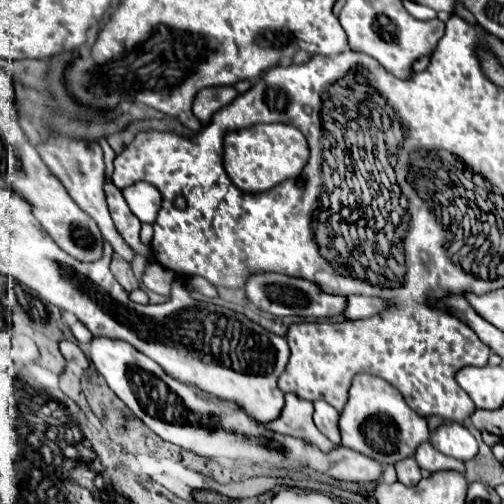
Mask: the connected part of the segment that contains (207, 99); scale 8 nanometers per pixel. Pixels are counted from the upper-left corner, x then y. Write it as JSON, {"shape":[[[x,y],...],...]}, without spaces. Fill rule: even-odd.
{"shape":[[[208,87],[204,91],[200,91],[196,95],[194,101],[194,115],[200,119],[202,125],[206,125],[210,121],[210,117],[226,107],[228,103],[232,103],[232,99],[236,97],[236,89],[234,87]]]}

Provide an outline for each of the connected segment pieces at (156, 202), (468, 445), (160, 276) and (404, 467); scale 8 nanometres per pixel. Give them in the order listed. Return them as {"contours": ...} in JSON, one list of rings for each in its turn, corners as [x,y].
{"contours":[[[[138,181],[138,183],[122,189],[122,195],[124,195],[128,207],[132,209],[132,213],[140,221],[146,221],[146,223],[156,221],[156,215],[162,205],[162,195],[160,195],[158,187],[146,183],[146,181]]],[[[446,423],[432,431],[430,443],[444,455],[468,461],[478,453],[478,443],[472,433],[460,423]]],[[[150,263],[142,275],[142,283],[146,289],[156,291],[160,295],[170,293],[170,283],[174,279],[174,273],[168,269],[162,269],[158,263]]],[[[408,457],[408,459],[400,461],[400,463],[396,463],[394,467],[396,467],[396,473],[398,473],[398,481],[404,483],[404,485],[408,485],[408,487],[416,485],[422,479],[420,467],[418,467],[418,463],[416,463],[414,457]]]]}

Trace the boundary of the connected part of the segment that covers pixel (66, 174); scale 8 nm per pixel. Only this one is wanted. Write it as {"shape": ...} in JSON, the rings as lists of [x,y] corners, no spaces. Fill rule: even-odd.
{"shape":[[[50,137],[46,143],[42,143],[38,147],[40,157],[44,159],[44,163],[48,165],[48,169],[62,181],[62,185],[66,187],[66,191],[70,193],[70,197],[78,203],[78,207],[82,207],[100,227],[104,239],[114,247],[114,251],[118,255],[122,255],[126,261],[130,261],[134,257],[132,249],[124,243],[124,239],[118,235],[110,213],[108,213],[108,205],[104,201],[104,161],[102,161],[102,149],[98,143],[76,143],[70,139],[62,139],[62,137]]]}

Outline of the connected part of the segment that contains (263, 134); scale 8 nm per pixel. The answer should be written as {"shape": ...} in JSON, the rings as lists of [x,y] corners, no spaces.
{"shape":[[[286,123],[254,125],[224,137],[224,169],[232,183],[248,193],[268,191],[286,179],[298,177],[308,161],[308,153],[306,137]]]}

